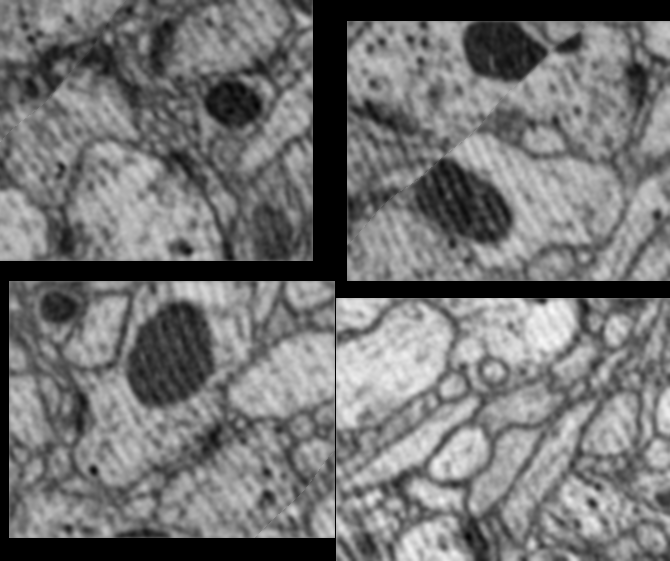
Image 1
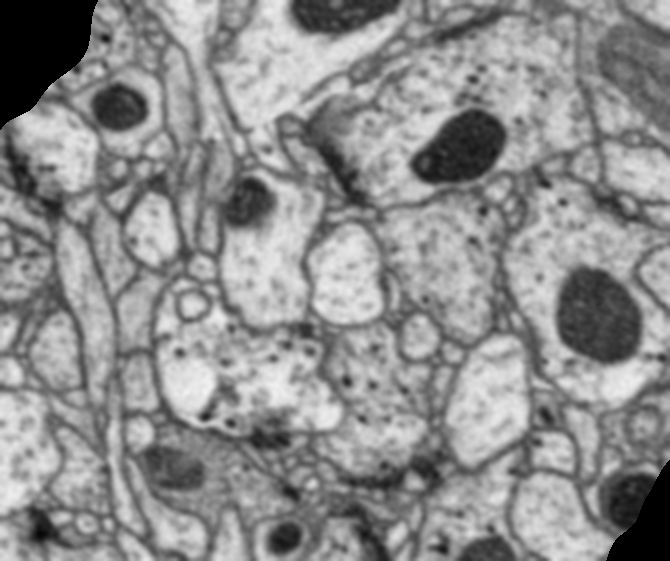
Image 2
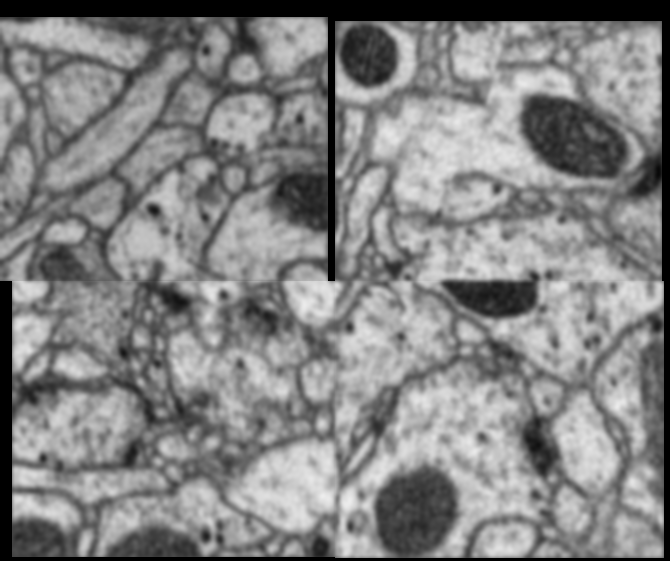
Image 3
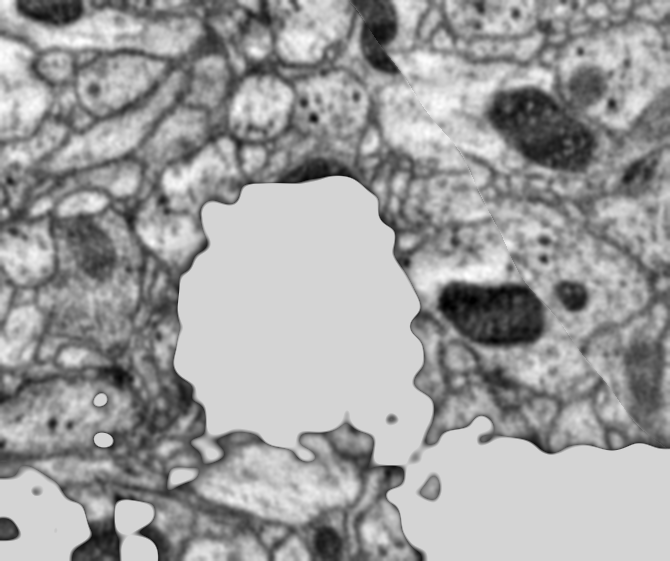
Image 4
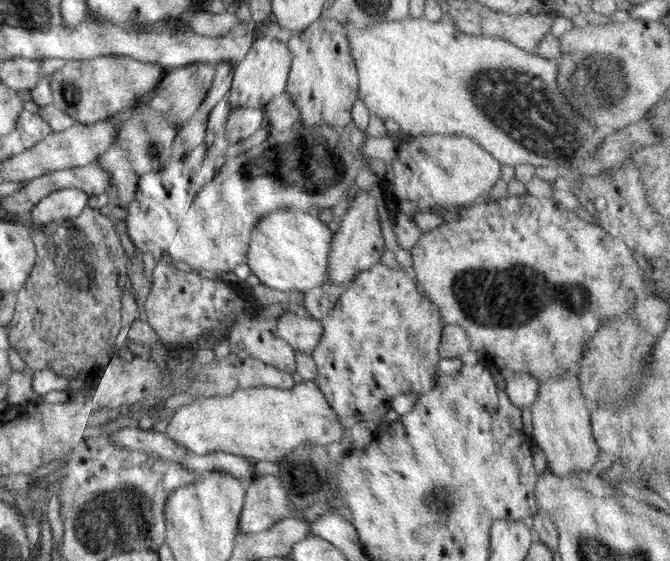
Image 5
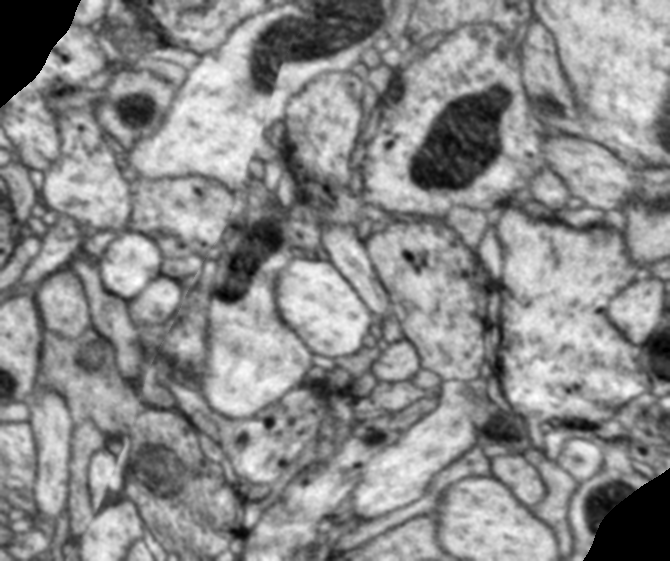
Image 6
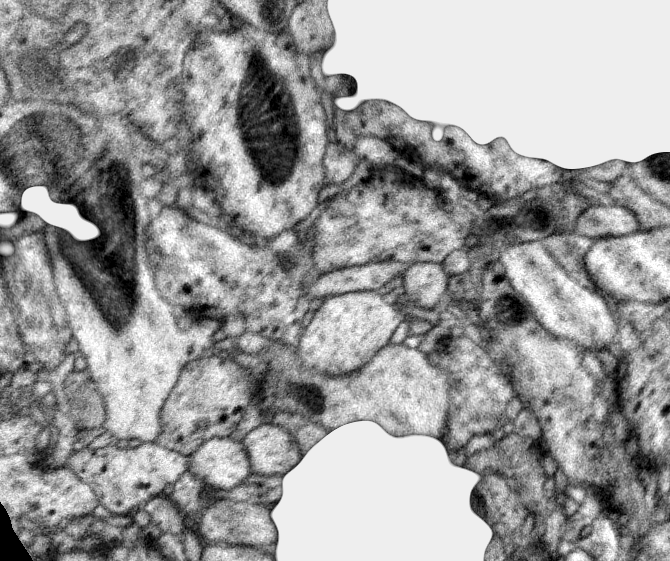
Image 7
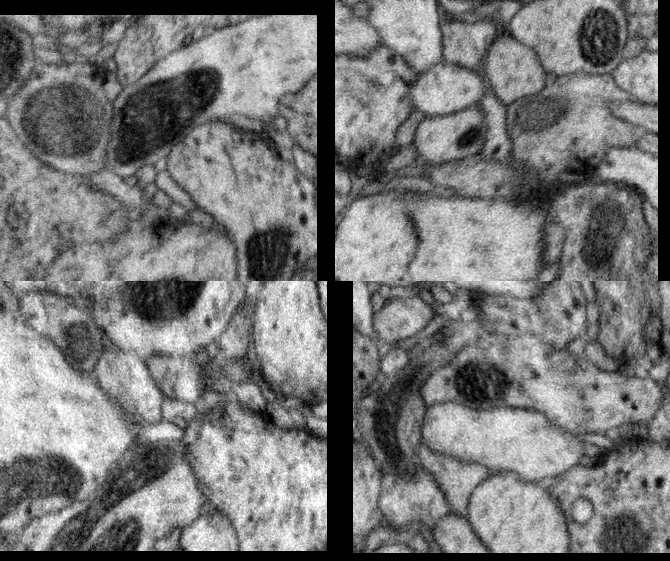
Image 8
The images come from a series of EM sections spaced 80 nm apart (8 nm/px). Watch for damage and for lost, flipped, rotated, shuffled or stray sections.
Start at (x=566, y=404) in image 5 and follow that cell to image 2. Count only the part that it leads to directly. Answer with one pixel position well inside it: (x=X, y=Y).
(x=648, y=173)

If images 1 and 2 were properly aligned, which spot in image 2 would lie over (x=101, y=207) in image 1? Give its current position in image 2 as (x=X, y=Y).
(x=307, y=362)

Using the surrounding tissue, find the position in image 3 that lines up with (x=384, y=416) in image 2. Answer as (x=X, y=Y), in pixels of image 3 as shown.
(x=246, y=395)

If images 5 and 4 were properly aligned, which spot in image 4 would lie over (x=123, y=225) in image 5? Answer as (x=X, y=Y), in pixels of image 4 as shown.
(x=141, y=224)

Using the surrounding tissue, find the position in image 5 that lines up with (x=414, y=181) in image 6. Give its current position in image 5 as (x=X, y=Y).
(x=452, y=281)

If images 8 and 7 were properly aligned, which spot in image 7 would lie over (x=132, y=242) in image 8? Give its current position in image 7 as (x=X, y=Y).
(x=206, y=144)

